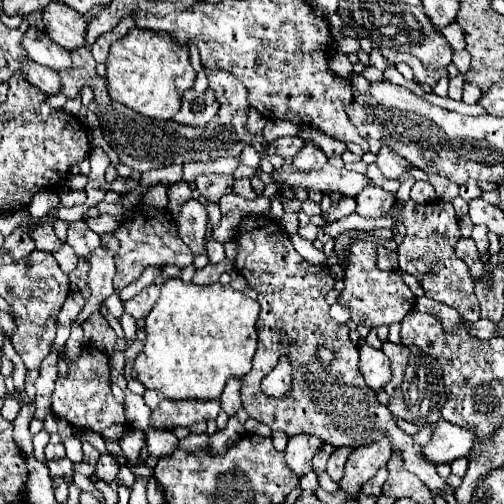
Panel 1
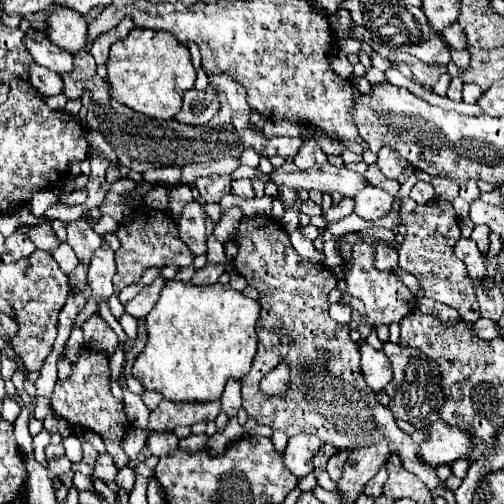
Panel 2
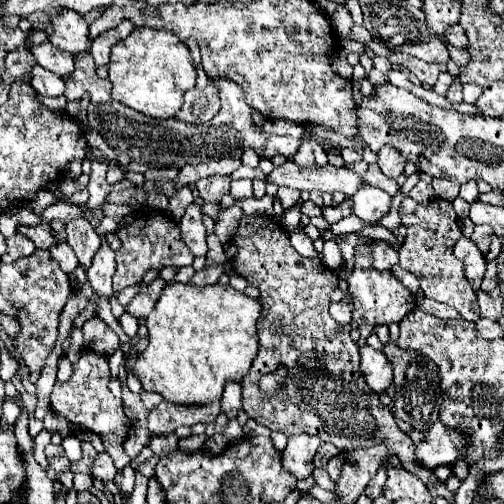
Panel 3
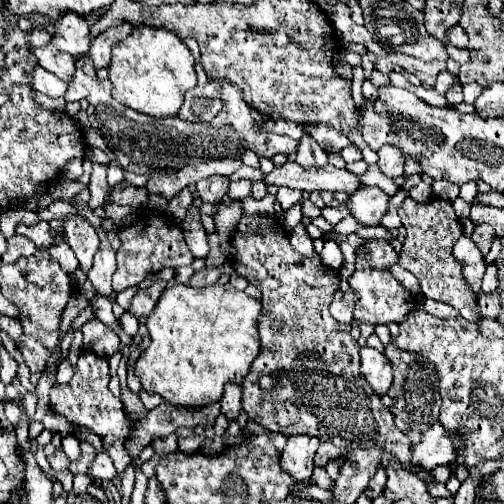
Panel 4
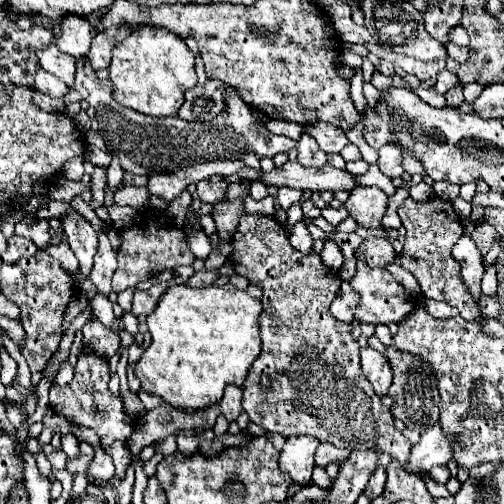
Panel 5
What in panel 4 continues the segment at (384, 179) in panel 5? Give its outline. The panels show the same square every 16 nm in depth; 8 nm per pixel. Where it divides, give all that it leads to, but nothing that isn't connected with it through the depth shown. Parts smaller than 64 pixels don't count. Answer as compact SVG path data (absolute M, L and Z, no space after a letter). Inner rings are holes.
M369 165L367 171L360 176L360 181L366 186L377 186L382 189L389 196L393 196L398 191L398 186L394 184L394 180L385 176L378 165Z

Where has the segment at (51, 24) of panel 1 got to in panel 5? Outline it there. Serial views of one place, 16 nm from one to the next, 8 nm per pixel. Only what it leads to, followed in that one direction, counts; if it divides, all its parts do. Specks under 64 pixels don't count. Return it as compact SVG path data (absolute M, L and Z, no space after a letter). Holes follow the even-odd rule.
M68 16L68 20L62 20L60 24L60 38L54 40L54 44L74 56L74 58L84 58L90 50L90 40L92 40L92 26L86 18L82 16Z

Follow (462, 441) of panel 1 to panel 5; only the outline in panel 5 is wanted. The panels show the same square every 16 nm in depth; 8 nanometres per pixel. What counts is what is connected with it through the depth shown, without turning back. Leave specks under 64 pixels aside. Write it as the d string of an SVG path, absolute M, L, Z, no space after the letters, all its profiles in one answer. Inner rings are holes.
M434 424L422 434L420 442L412 446L406 470L412 474L426 474L430 468L446 464L448 460L452 460L452 448L448 438L440 432L440 424Z

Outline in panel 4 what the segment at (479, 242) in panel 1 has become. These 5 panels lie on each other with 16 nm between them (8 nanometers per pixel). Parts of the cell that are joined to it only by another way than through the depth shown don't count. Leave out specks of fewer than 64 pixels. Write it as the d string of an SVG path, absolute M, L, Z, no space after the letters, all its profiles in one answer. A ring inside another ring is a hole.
M480 224L472 232L472 240L476 242L476 246L480 248L482 254L488 254L494 238L496 238L496 232L494 232L494 228L490 224Z

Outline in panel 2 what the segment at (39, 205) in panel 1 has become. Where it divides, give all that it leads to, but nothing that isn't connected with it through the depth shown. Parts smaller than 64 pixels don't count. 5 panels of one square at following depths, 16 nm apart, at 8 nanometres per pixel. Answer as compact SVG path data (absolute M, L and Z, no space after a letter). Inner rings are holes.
M44 190L44 192L38 192L32 202L30 202L30 210L34 216L42 216L50 206L54 206L58 202L58 196L50 190Z

